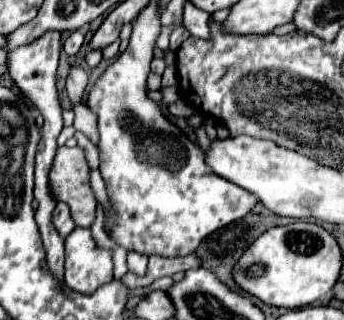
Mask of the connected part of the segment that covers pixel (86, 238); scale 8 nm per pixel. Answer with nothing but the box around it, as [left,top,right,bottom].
[66,228,112,294]

